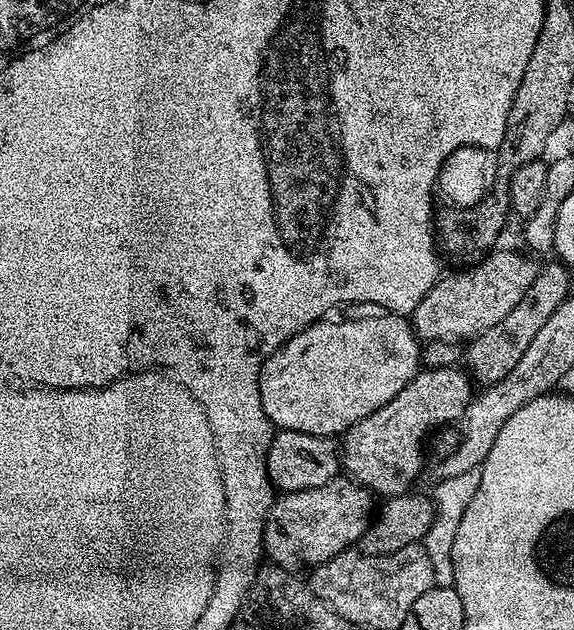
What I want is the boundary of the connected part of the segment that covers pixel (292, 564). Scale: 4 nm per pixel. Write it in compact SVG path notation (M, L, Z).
M336 478L313 490L280 495L269 510L263 527L263 550L270 563L288 570L313 569L337 554L358 545L371 526L373 496L362 484L350 478Z

